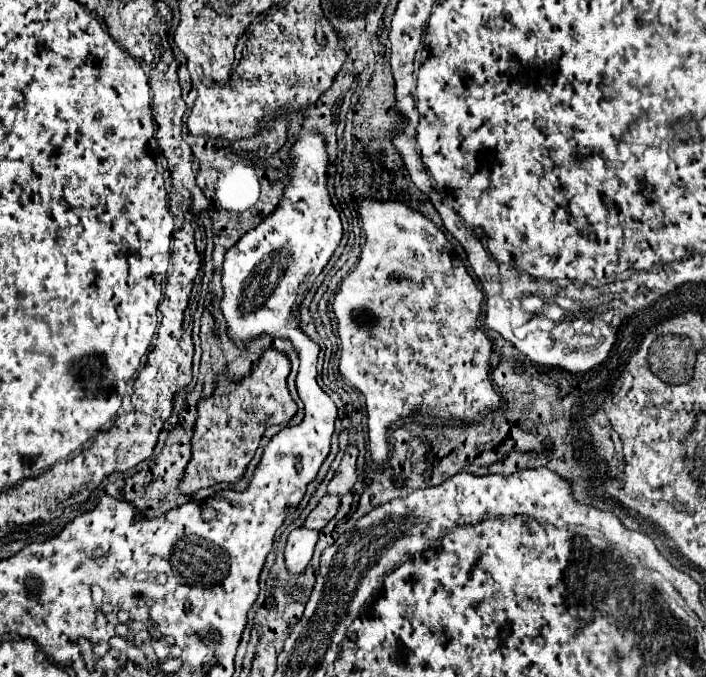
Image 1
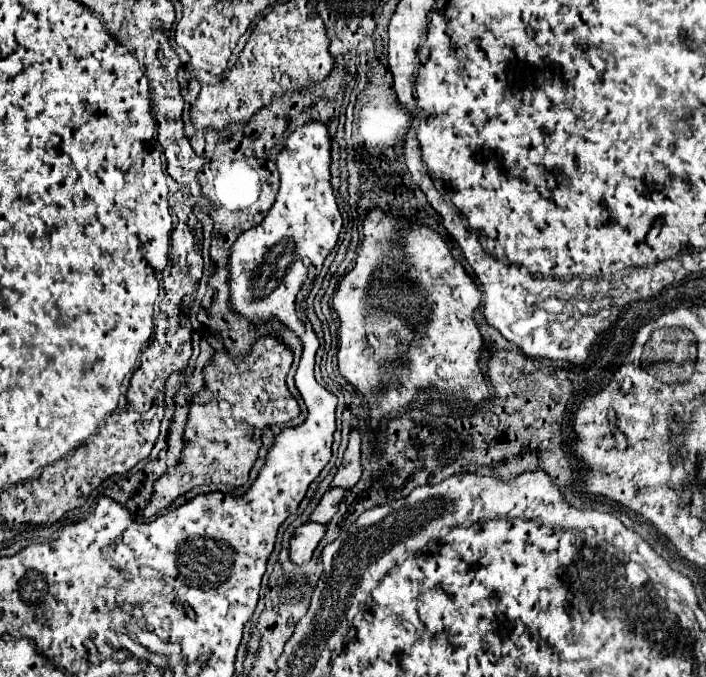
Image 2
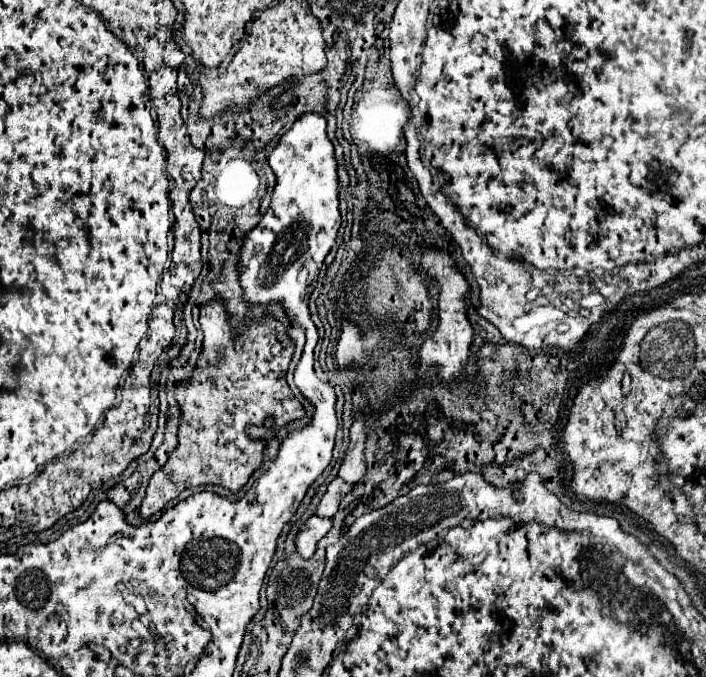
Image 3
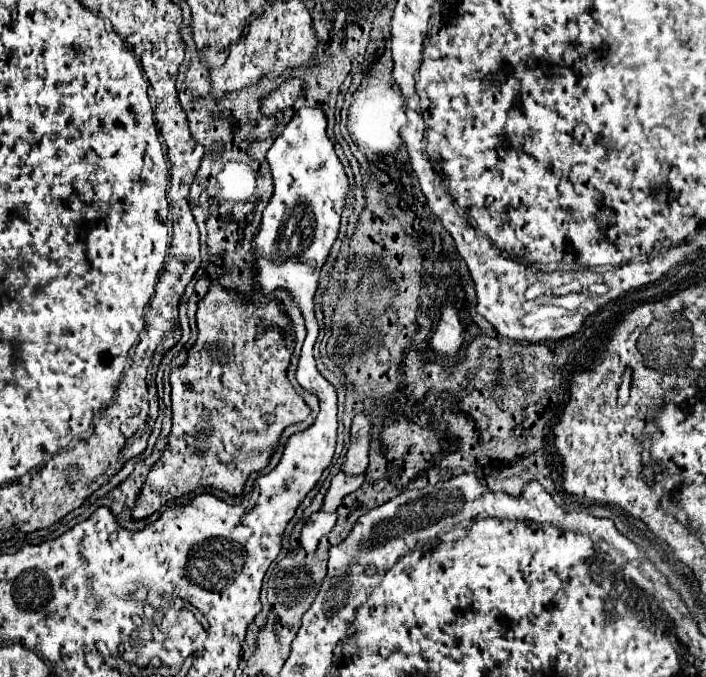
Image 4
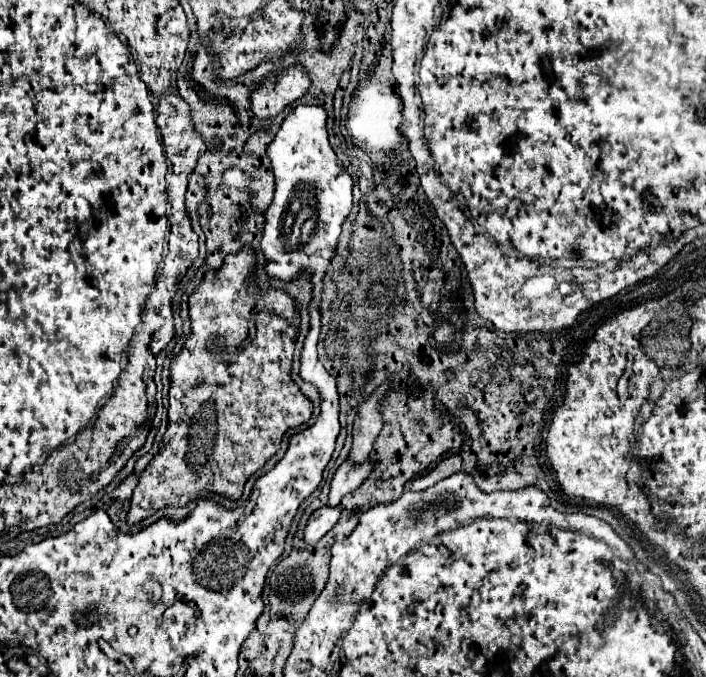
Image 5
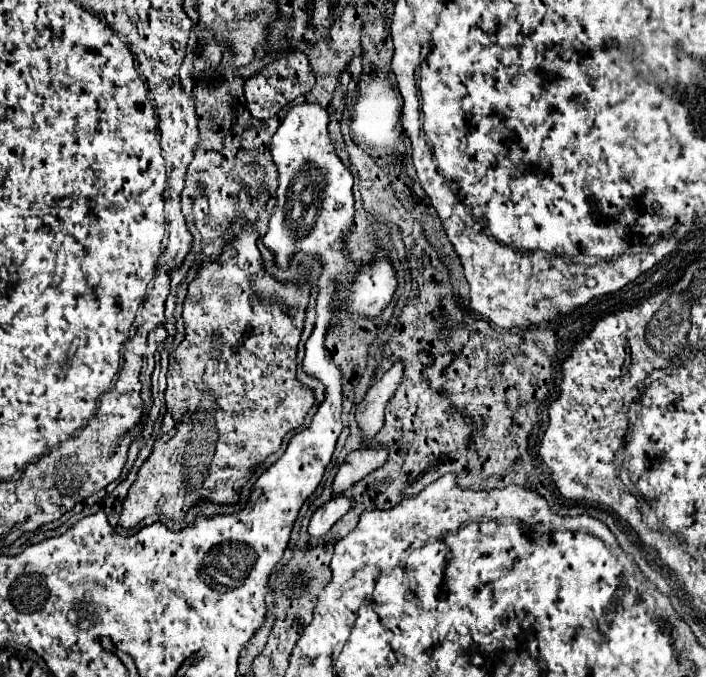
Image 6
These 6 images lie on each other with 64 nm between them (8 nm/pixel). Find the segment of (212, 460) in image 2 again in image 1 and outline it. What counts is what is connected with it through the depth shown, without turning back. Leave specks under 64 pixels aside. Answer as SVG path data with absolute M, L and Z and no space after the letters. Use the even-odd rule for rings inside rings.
M266 348L260 356L260 362L252 368L252 374L240 380L240 384L232 384L232 380L216 380L216 392L210 398L200 400L198 404L198 418L192 428L192 456L188 462L188 468L184 470L184 480L180 480L180 492L192 494L198 488L208 488L218 482L238 482L246 466L256 454L256 448L260 444L260 438L270 424L286 424L294 414L296 414L296 402L292 400L288 388L286 388L286 378L290 374L290 360L274 350Z

